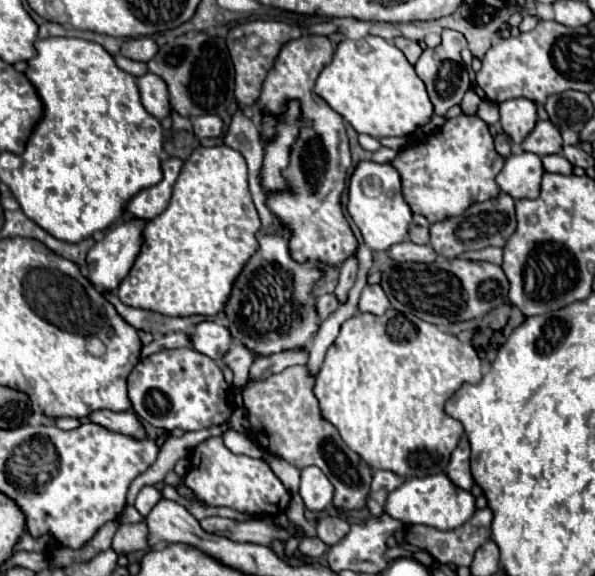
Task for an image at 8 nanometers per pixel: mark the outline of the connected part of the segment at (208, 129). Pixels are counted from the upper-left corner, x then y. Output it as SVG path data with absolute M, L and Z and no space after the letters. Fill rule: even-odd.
M201 115L193 119L193 131L197 137L219 137L223 121L217 115Z

